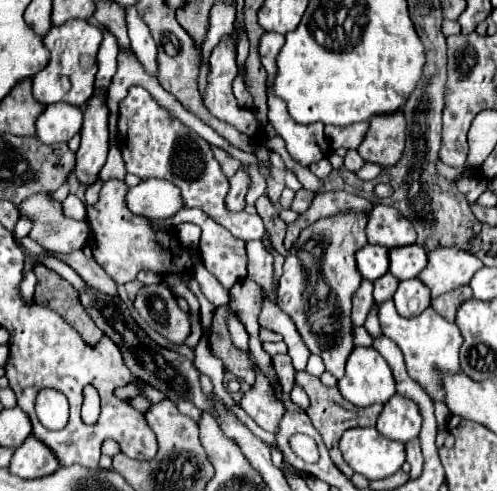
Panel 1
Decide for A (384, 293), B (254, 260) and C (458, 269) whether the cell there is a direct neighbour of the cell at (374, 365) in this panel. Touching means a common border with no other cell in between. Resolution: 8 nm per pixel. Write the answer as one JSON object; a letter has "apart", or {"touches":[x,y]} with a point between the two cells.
{"A":"apart","B":"apart","C":"apart"}

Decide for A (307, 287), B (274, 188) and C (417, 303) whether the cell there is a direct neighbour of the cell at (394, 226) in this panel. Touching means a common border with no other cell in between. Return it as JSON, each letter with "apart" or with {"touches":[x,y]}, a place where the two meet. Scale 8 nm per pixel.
{"A":{"touches":[365,228]},"B":"apart","C":"apart"}

